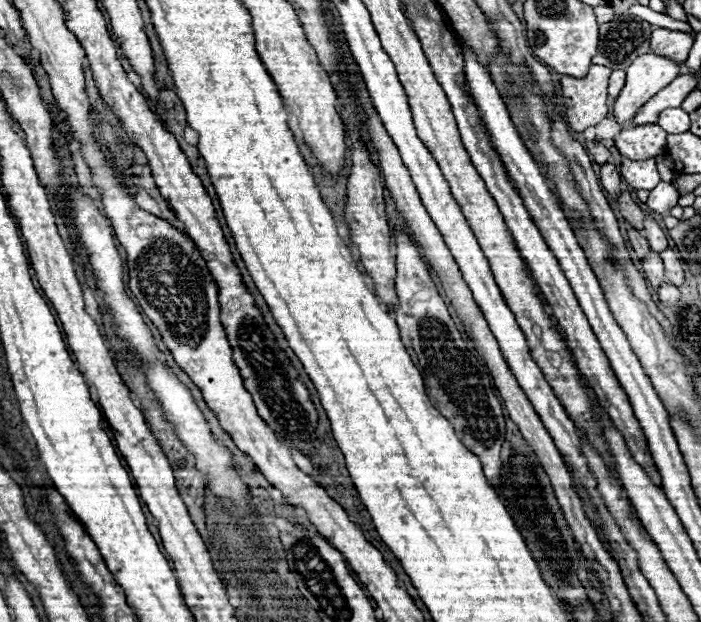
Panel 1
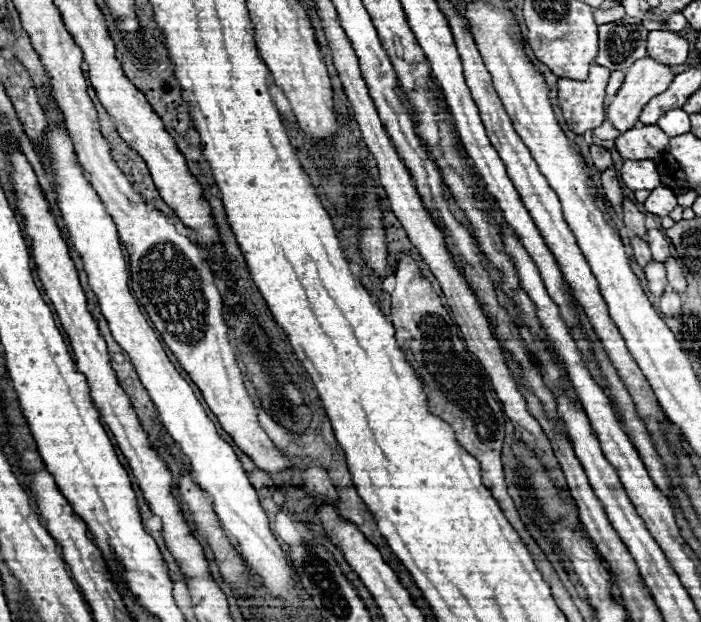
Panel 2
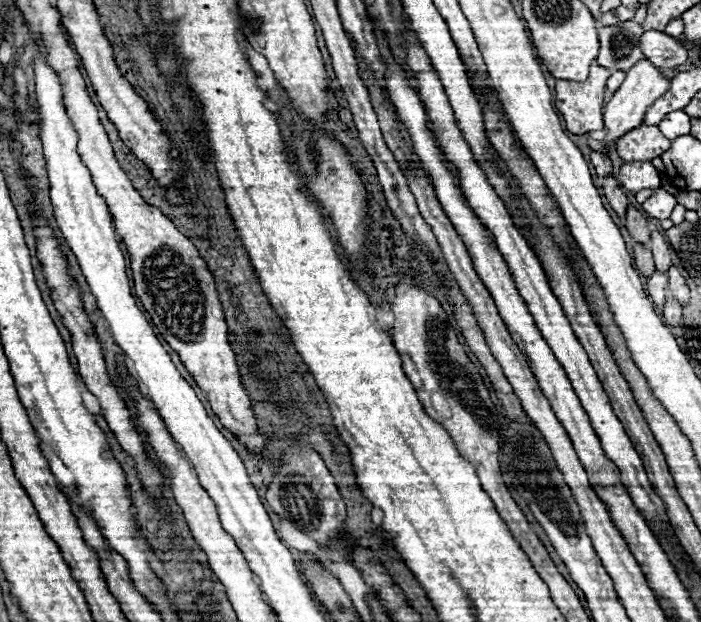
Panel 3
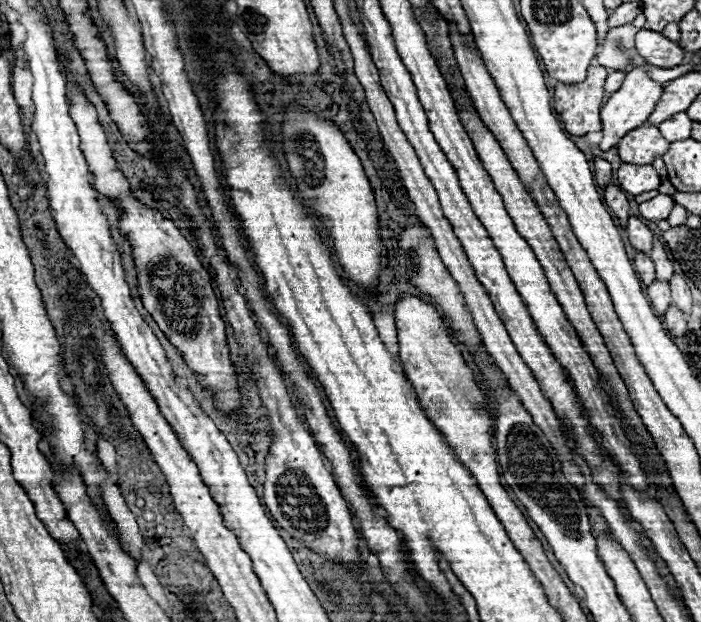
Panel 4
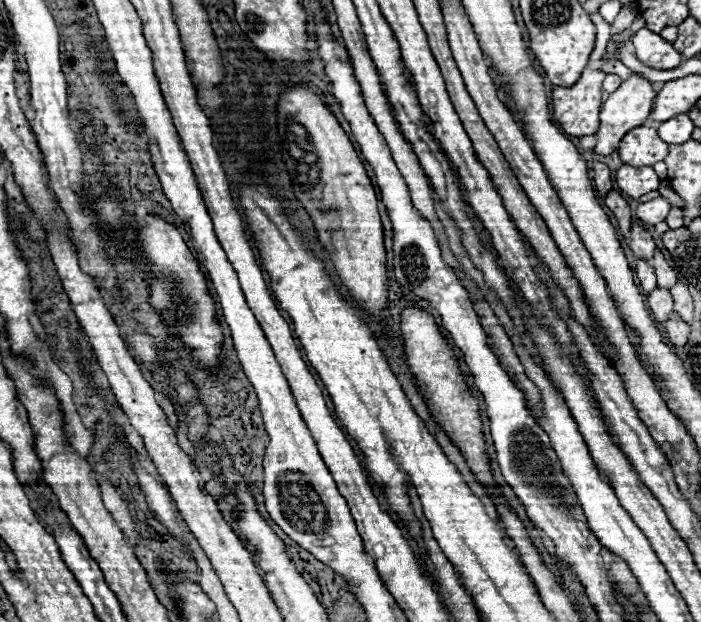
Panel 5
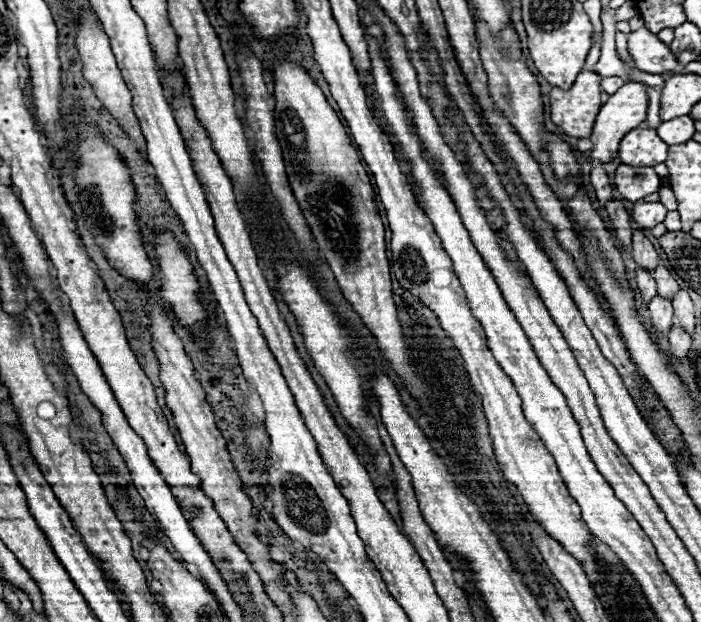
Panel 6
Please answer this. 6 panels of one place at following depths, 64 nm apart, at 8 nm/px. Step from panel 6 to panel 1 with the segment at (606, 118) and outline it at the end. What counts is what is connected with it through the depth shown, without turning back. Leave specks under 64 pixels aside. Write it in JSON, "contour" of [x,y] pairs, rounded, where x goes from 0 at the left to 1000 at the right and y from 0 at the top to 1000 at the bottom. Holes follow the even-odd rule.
{"contour":[[[936,87],[910,90],[893,113],[893,135],[884,154],[876,161],[873,186],[893,206],[902,199],[902,186],[927,161],[942,141],[950,141],[967,122],[967,103]]]}

